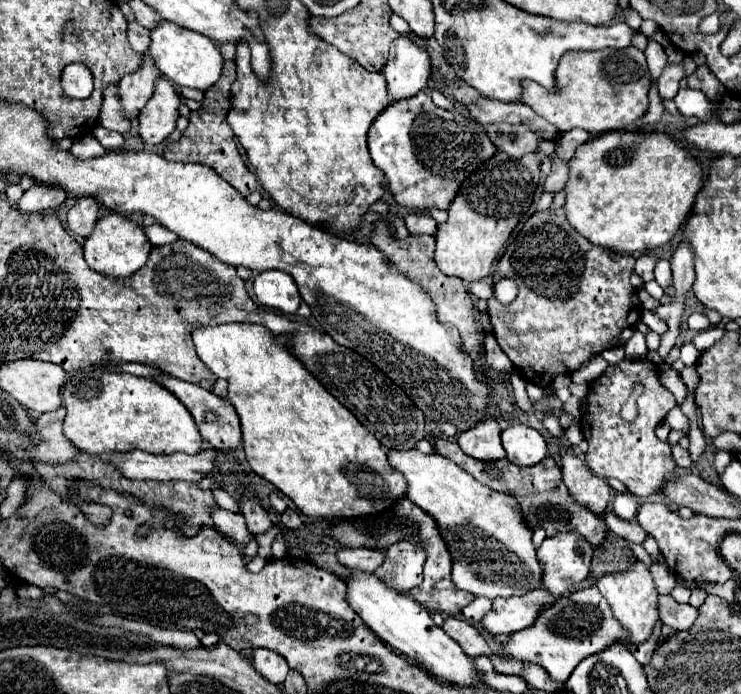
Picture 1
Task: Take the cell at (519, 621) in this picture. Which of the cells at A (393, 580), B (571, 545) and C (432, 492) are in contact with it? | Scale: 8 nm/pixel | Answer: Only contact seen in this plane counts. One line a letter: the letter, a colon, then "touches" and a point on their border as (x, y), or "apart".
A: apart
B: touches (551, 593)
C: touches (517, 595)

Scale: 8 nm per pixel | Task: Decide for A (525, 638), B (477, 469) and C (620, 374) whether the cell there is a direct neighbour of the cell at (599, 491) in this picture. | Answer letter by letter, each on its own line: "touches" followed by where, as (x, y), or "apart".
A: apart
B: touches (573, 498)
C: touches (591, 470)

